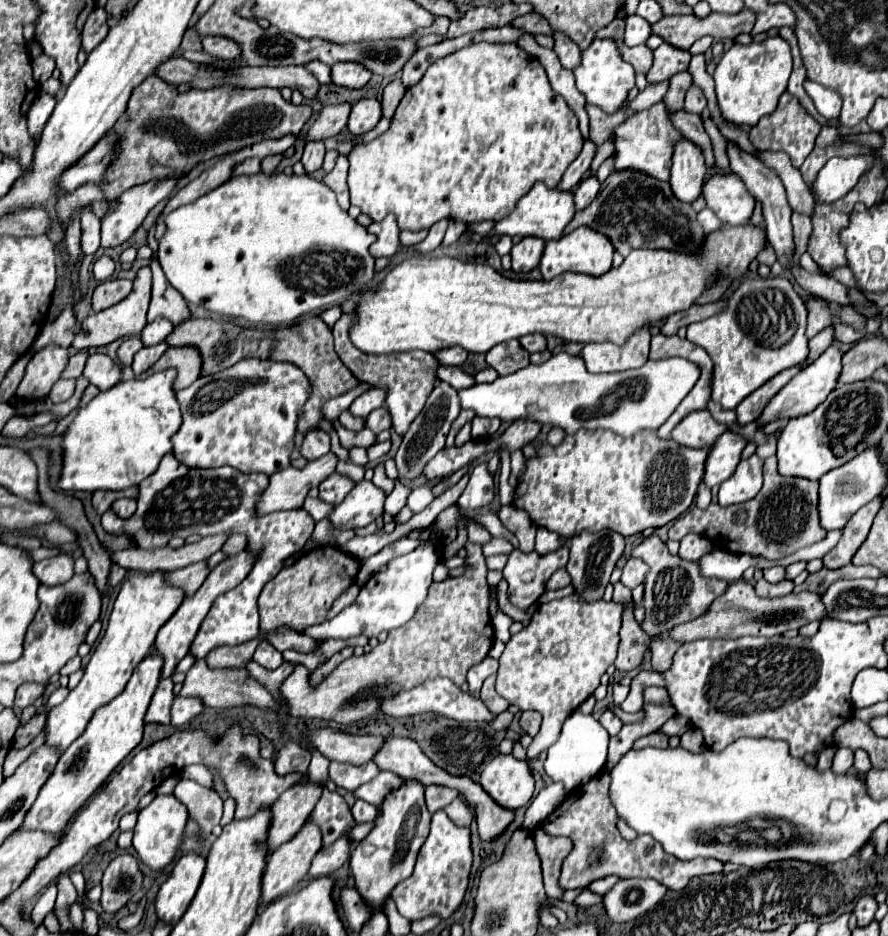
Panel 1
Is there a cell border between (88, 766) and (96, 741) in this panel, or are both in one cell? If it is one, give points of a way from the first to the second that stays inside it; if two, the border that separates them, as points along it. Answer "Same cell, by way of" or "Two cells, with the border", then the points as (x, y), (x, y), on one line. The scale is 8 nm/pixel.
Same cell, by way of (93, 754)

